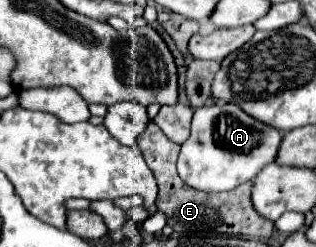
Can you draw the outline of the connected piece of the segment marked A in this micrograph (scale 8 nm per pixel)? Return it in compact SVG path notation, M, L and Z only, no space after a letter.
M217 101L213 105L199 107L193 115L191 135L181 145L177 159L179 177L189 187L205 193L231 191L241 183L253 181L265 165L275 161L283 135L283 131L275 131L275 127L267 127L265 123L251 119L251 115L233 103Z

